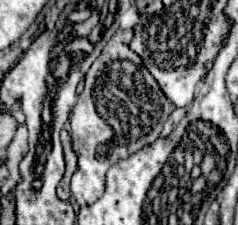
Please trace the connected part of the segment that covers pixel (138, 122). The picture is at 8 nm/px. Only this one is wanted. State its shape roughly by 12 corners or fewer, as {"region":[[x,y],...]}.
{"region":[[116,31],[70,113],[80,207],[158,139],[172,101]]}

